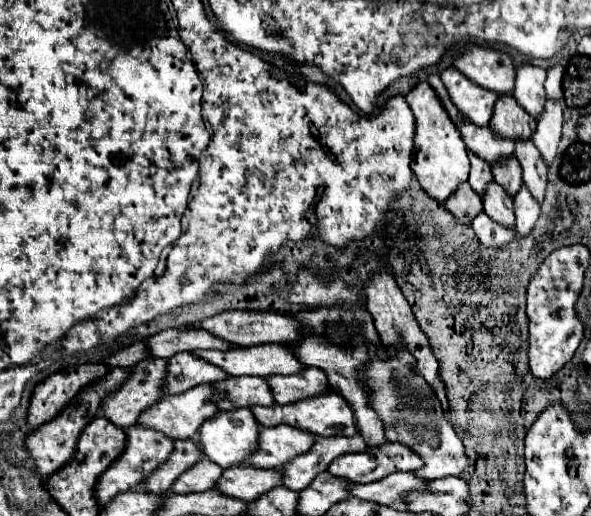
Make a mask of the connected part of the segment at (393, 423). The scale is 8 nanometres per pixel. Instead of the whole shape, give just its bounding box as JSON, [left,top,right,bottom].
[364,345,470,479]

